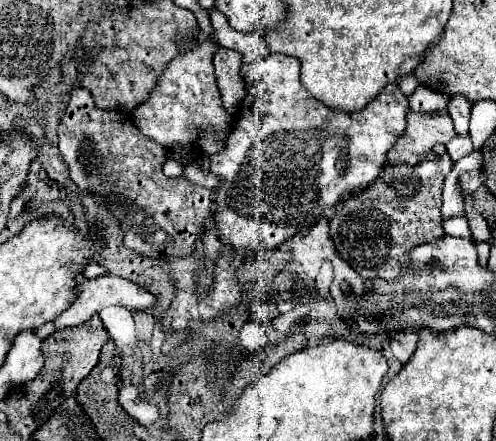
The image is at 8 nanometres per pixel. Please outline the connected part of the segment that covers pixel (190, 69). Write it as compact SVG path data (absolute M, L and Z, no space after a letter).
M200 39L200 45L196 45L194 49L190 49L180 57L174 57L166 65L148 101L144 101L138 107L138 111L132 111L134 125L142 131L142 135L170 149L174 143L196 147L198 139L206 129L214 129L216 133L222 135L230 131L232 117L222 107L220 91L214 77L212 57L216 55L216 51L218 47L210 39Z

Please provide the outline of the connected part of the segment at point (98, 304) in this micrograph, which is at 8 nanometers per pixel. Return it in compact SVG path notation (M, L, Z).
M104 275L104 277L96 277L96 279L86 279L80 283L80 293L76 297L76 301L64 311L60 313L60 317L56 319L56 329L64 329L64 327L74 327L74 325L82 325L86 321L92 319L92 315L98 315L102 309L110 307L110 305L122 305L126 309L148 309L156 305L156 297L152 293L148 293L144 287L124 279L124 277L112 277L112 275Z

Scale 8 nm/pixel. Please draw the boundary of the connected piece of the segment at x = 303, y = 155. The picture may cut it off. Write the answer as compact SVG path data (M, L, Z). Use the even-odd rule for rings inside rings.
M272 53L264 59L264 65L242 65L240 67L240 75L244 77L246 81L246 89L248 90L248 101L242 105L240 113L238 113L238 119L234 119L234 125L232 125L232 133L228 137L228 147L222 151L222 153L216 153L210 157L212 165L210 165L210 171L220 175L222 179L222 185L216 189L216 227L218 227L218 235L224 243L232 245L242 257L252 251L252 249L276 249L278 245L282 245L286 239L294 237L296 233L302 233L304 227L312 227L316 225L318 217L324 213L324 207L332 207L336 205L336 201L340 201L344 195L348 193L354 193L354 191L360 191L364 187L368 187L382 171L384 163L386 163L386 153L388 149L400 139L400 135L404 133L406 129L406 111L408 111L408 99L404 97L404 93L398 89L398 85L386 85L364 109L360 111L342 111L342 109L332 109L324 103L320 103L318 99L314 99L304 87L302 87L302 81L300 81L300 61L296 57L286 57L282 53Z

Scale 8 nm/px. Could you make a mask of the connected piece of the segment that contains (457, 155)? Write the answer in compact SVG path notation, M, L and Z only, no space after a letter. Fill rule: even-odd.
M464 135L464 137L454 137L452 141L446 143L446 151L450 155L450 159L456 163L458 159L462 159L464 155L472 153L472 141L470 141L470 135Z

